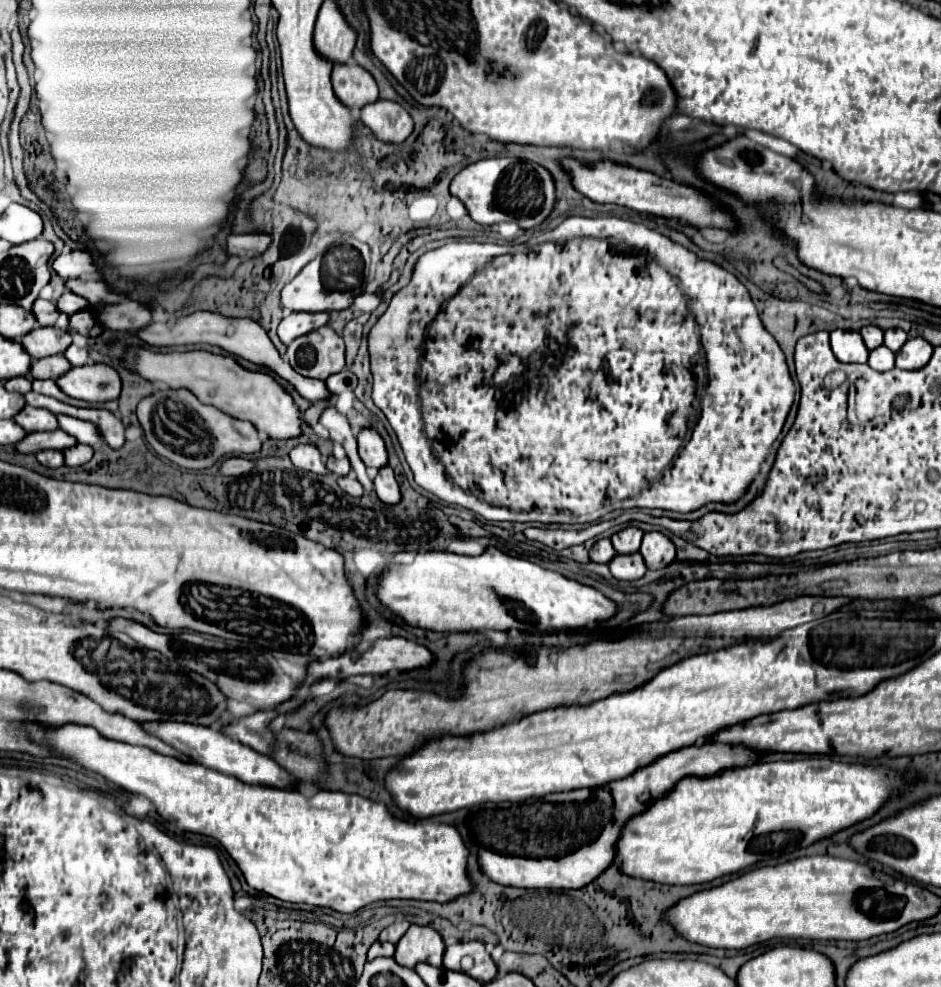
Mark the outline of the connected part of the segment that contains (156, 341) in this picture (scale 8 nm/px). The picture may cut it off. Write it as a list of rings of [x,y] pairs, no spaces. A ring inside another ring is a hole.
[[[196,311],[192,315],[180,317],[172,327],[168,327],[166,323],[150,323],[148,329],[142,329],[136,333],[142,341],[146,341],[148,345],[158,345],[158,347],[166,347],[166,345],[190,345],[190,343],[210,343],[210,345],[218,345],[222,349],[226,349],[232,355],[238,355],[242,359],[248,359],[256,365],[262,365],[266,369],[270,369],[272,373],[276,373],[278,377],[286,379],[298,393],[300,397],[304,397],[310,403],[316,401],[326,401],[330,399],[330,391],[326,387],[324,381],[318,379],[308,379],[302,377],[300,373],[296,373],[290,363],[286,363],[278,349],[274,347],[274,343],[270,341],[268,333],[252,319],[234,319],[234,317],[224,317],[220,313],[212,313],[212,311]]]

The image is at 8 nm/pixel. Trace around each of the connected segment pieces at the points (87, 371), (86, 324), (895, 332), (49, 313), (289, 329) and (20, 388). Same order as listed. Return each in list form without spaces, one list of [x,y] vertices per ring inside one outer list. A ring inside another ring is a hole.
[[[94,363],[84,367],[72,367],[58,379],[58,387],[74,399],[102,403],[120,397],[122,381],[114,367],[106,363]],[[102,383],[106,385],[104,389],[100,389]]]
[[[88,307],[88,309],[74,313],[70,317],[70,327],[76,329],[78,333],[82,333],[82,335],[94,335],[96,327],[98,327],[98,321],[94,317],[94,307]]]
[[[888,329],[888,331],[884,331],[884,345],[886,345],[890,351],[894,351],[894,353],[898,353],[900,347],[902,347],[906,341],[908,341],[908,335],[906,335],[902,329]]]
[[[38,299],[38,301],[34,301],[32,311],[34,311],[34,315],[38,317],[38,323],[40,323],[40,325],[54,325],[56,319],[58,319],[56,303],[46,301],[46,299]]]
[[[288,313],[278,327],[278,337],[284,345],[290,345],[296,337],[302,337],[322,325],[326,325],[328,313]]]
[[[14,377],[14,379],[8,379],[6,385],[4,385],[8,391],[18,391],[22,395],[26,395],[30,389],[32,389],[32,381],[28,377]]]

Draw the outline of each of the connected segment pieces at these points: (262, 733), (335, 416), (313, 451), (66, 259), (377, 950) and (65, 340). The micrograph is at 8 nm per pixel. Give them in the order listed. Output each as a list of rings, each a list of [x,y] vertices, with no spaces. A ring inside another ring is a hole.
[[[256,711],[252,715],[244,715],[220,727],[222,733],[236,737],[240,743],[250,745],[258,753],[270,753],[272,749],[272,733],[268,731],[268,721],[274,717],[274,711]]]
[[[328,407],[328,409],[322,413],[320,423],[330,431],[330,439],[342,443],[342,447],[346,449],[346,455],[348,455],[348,459],[350,459],[350,465],[352,465],[352,469],[354,469],[358,481],[362,483],[362,487],[364,487],[366,491],[372,491],[372,479],[368,477],[366,465],[362,463],[362,459],[360,459],[360,455],[358,455],[356,437],[354,437],[354,433],[352,433],[352,429],[350,429],[346,417],[340,415],[334,407]]]
[[[300,443],[300,445],[296,445],[290,451],[290,459],[292,459],[292,463],[298,469],[312,471],[312,473],[318,473],[318,475],[326,473],[326,465],[322,461],[322,455],[320,455],[318,447],[312,445],[312,443]]]
[[[74,249],[68,253],[62,253],[52,263],[54,271],[62,279],[78,279],[78,277],[98,277],[100,269],[94,265],[92,253],[84,249]]]
[[[376,941],[376,943],[372,945],[372,949],[368,951],[368,961],[376,959],[376,957],[394,957],[394,945],[392,945],[392,943]]]
[[[36,327],[22,339],[22,345],[26,347],[32,359],[64,353],[70,347],[70,343],[70,333],[56,327]]]

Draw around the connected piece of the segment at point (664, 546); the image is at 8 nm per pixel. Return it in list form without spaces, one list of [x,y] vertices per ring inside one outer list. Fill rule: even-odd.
[[[650,531],[644,535],[640,553],[642,553],[648,569],[662,569],[676,559],[674,543],[668,539],[668,535],[664,535],[660,531]]]

